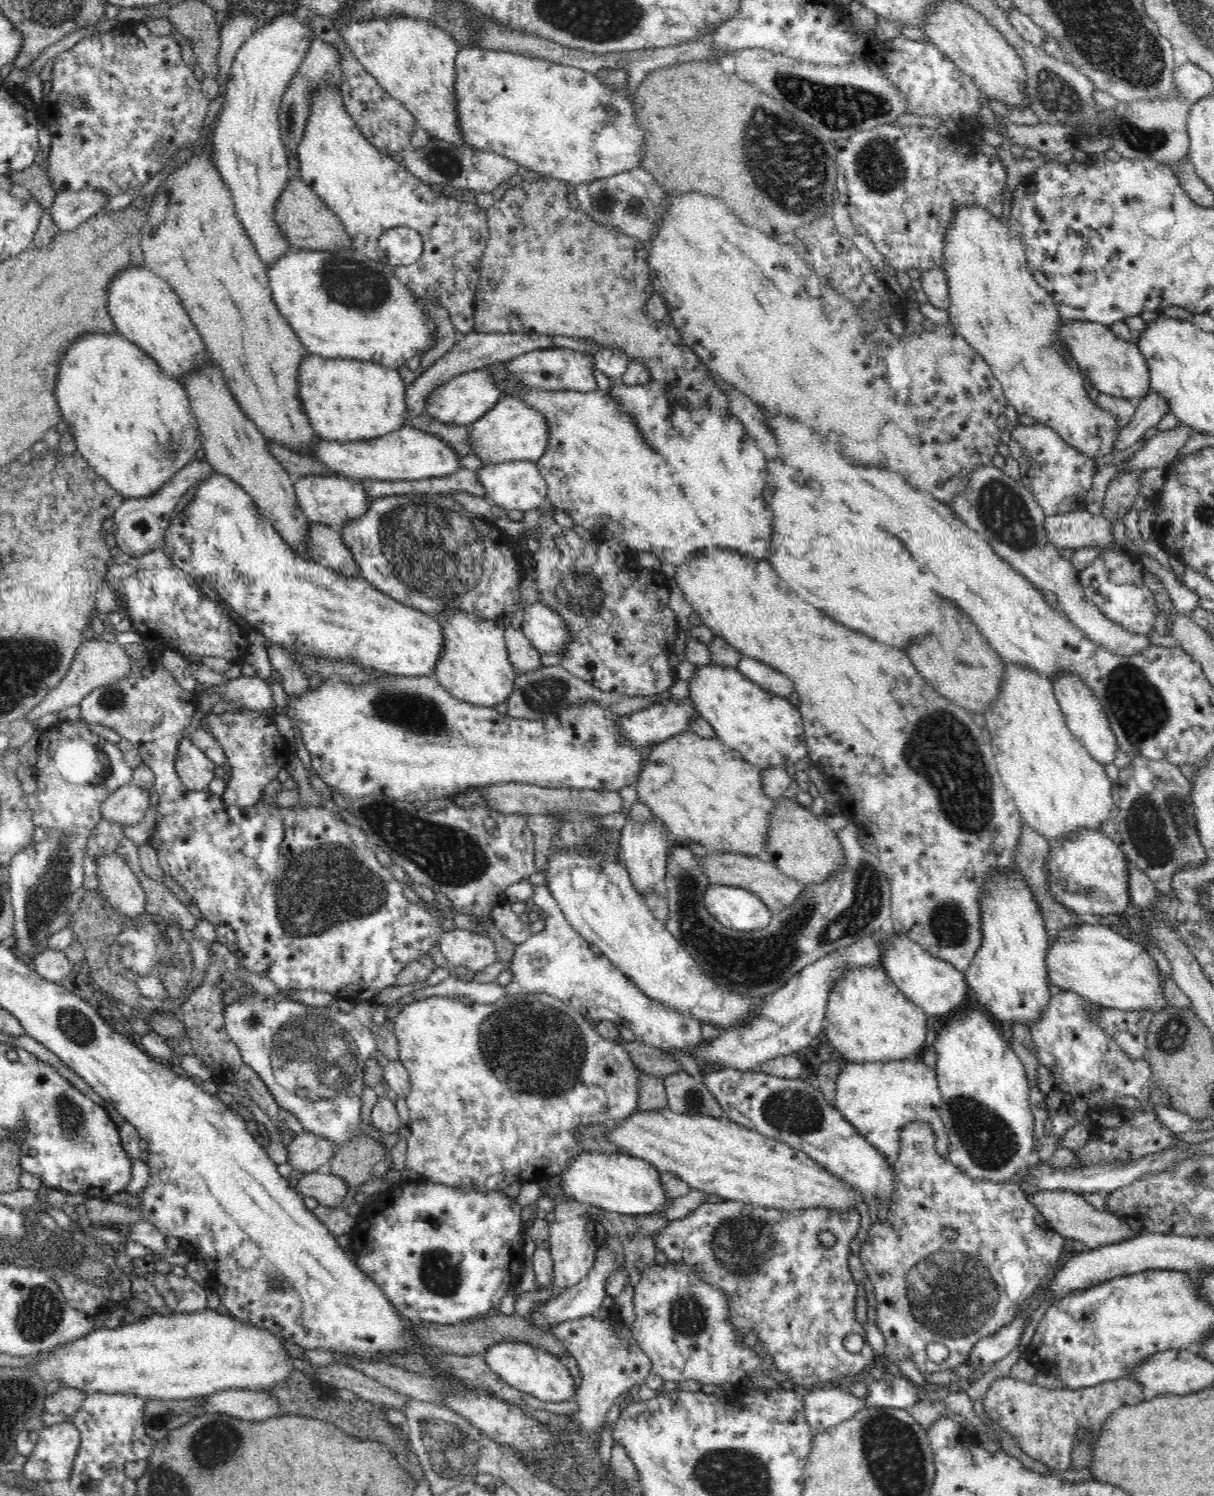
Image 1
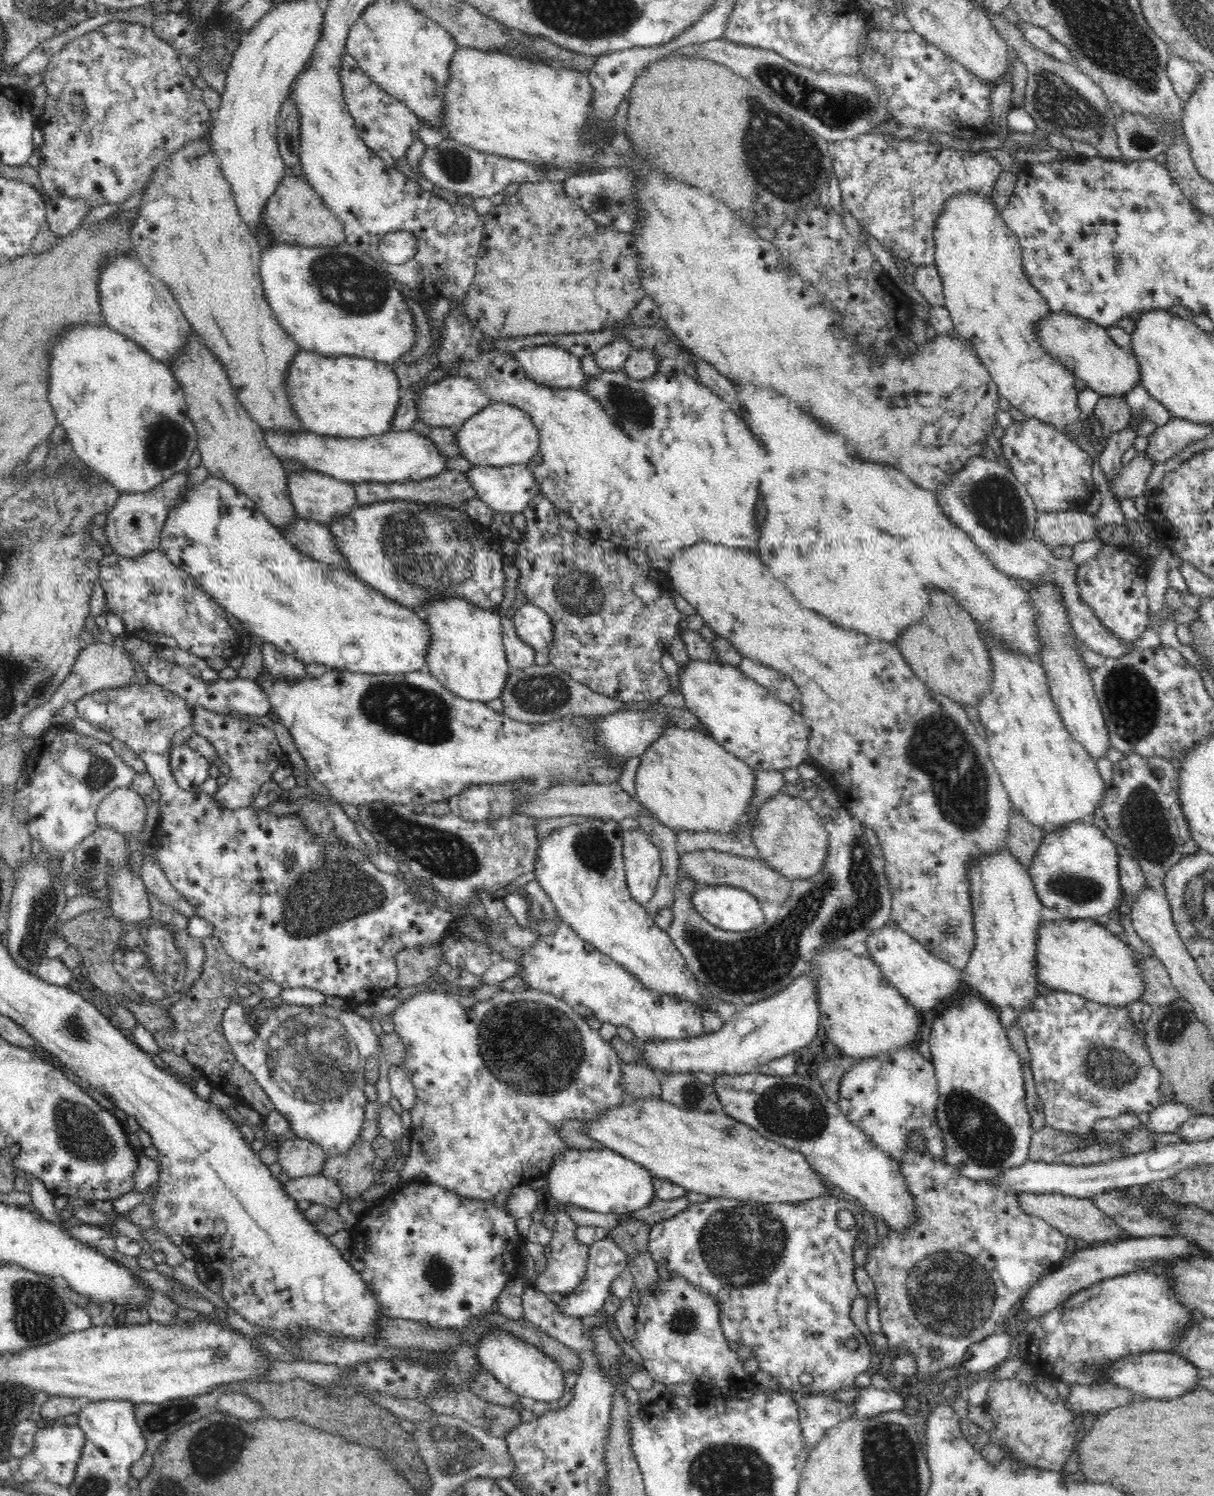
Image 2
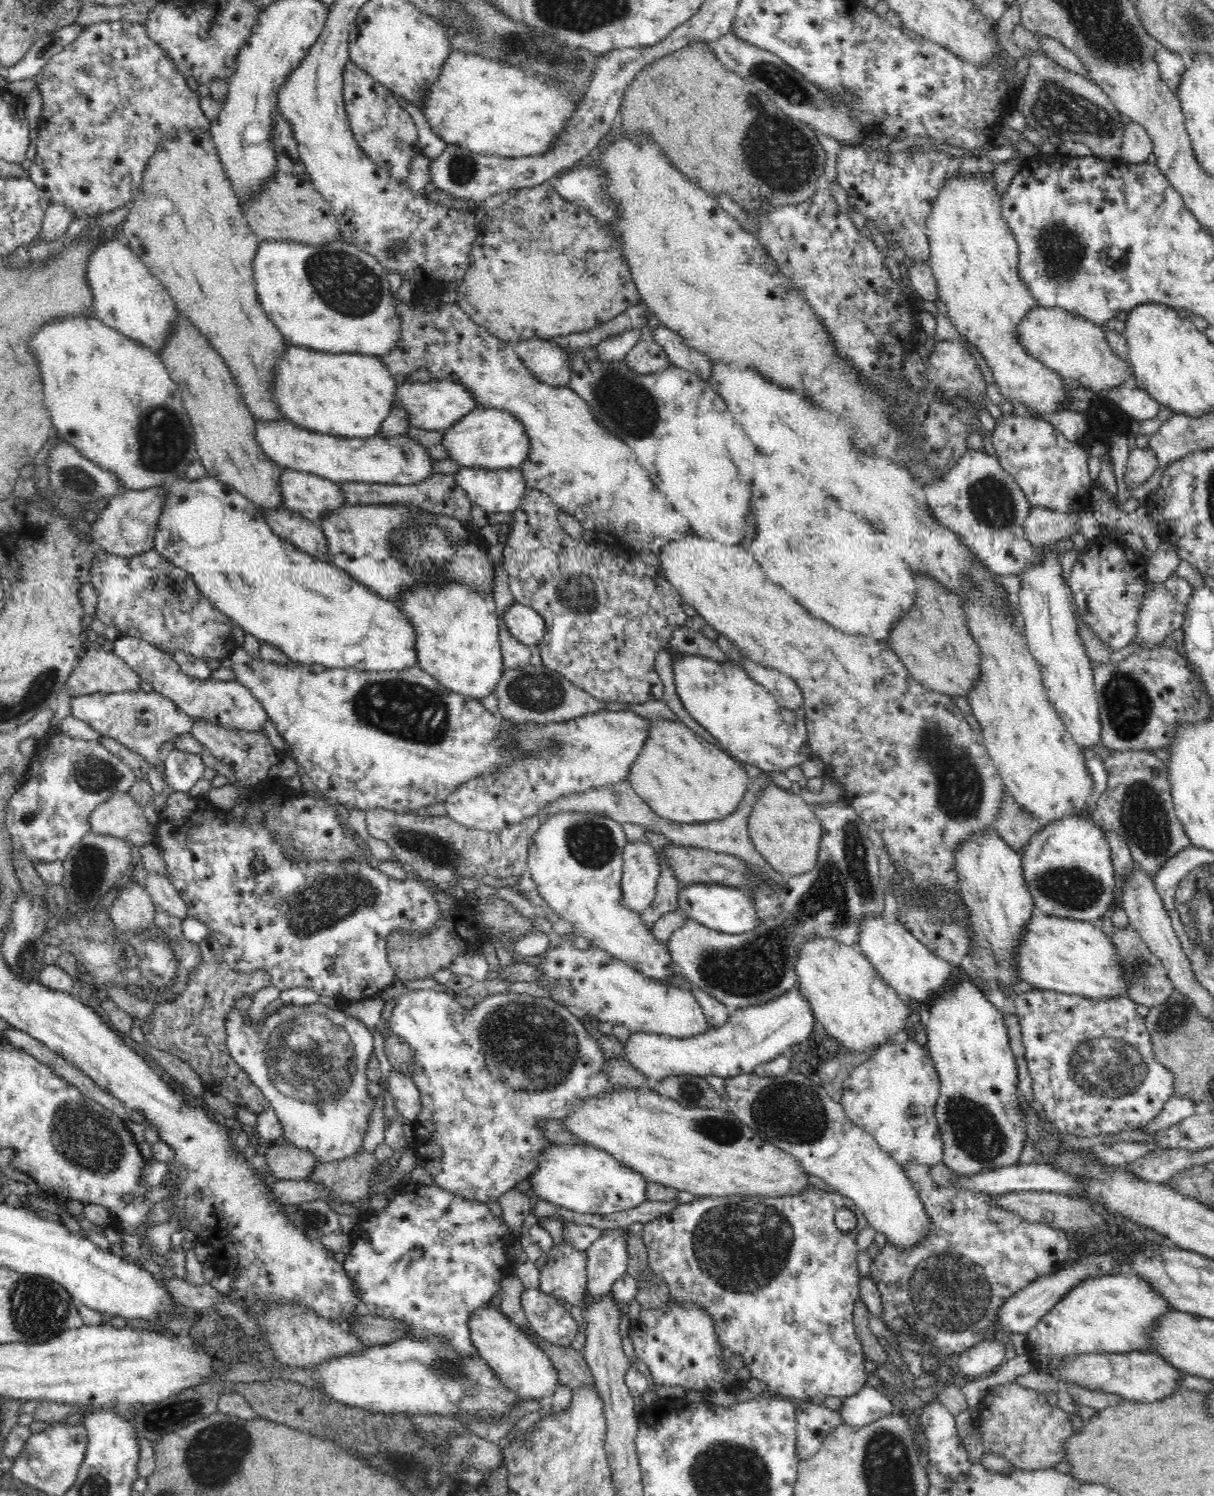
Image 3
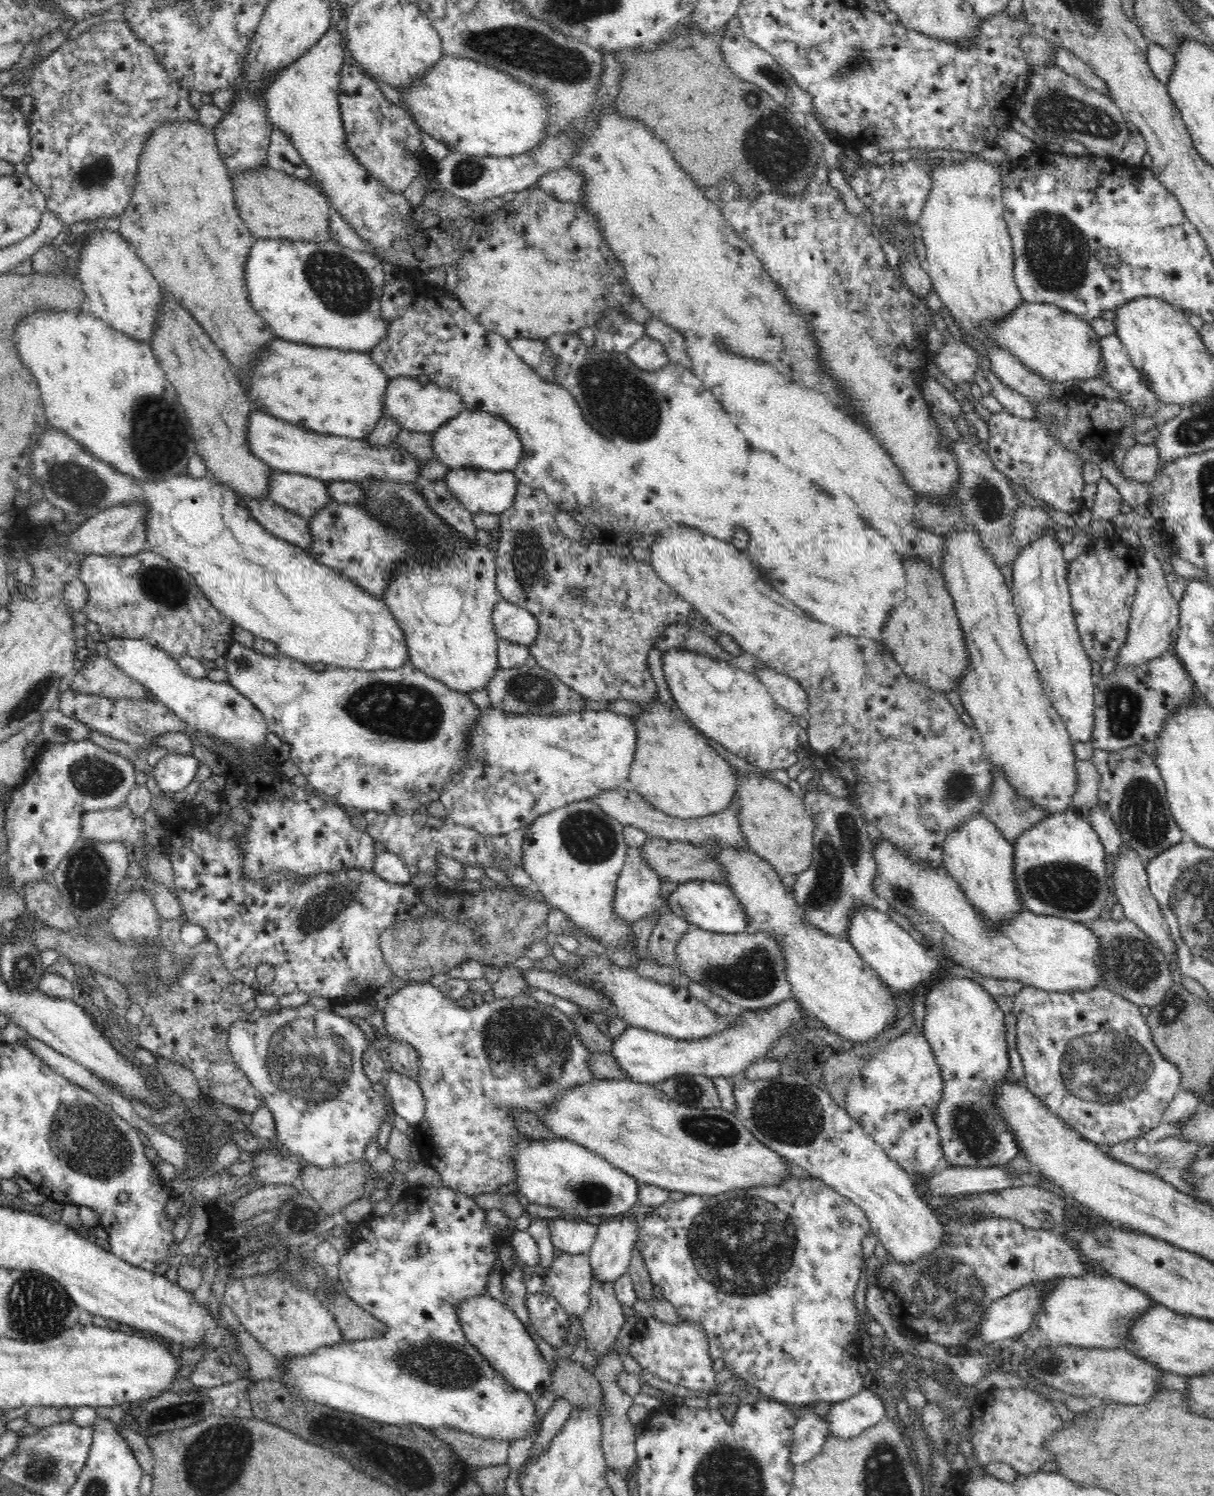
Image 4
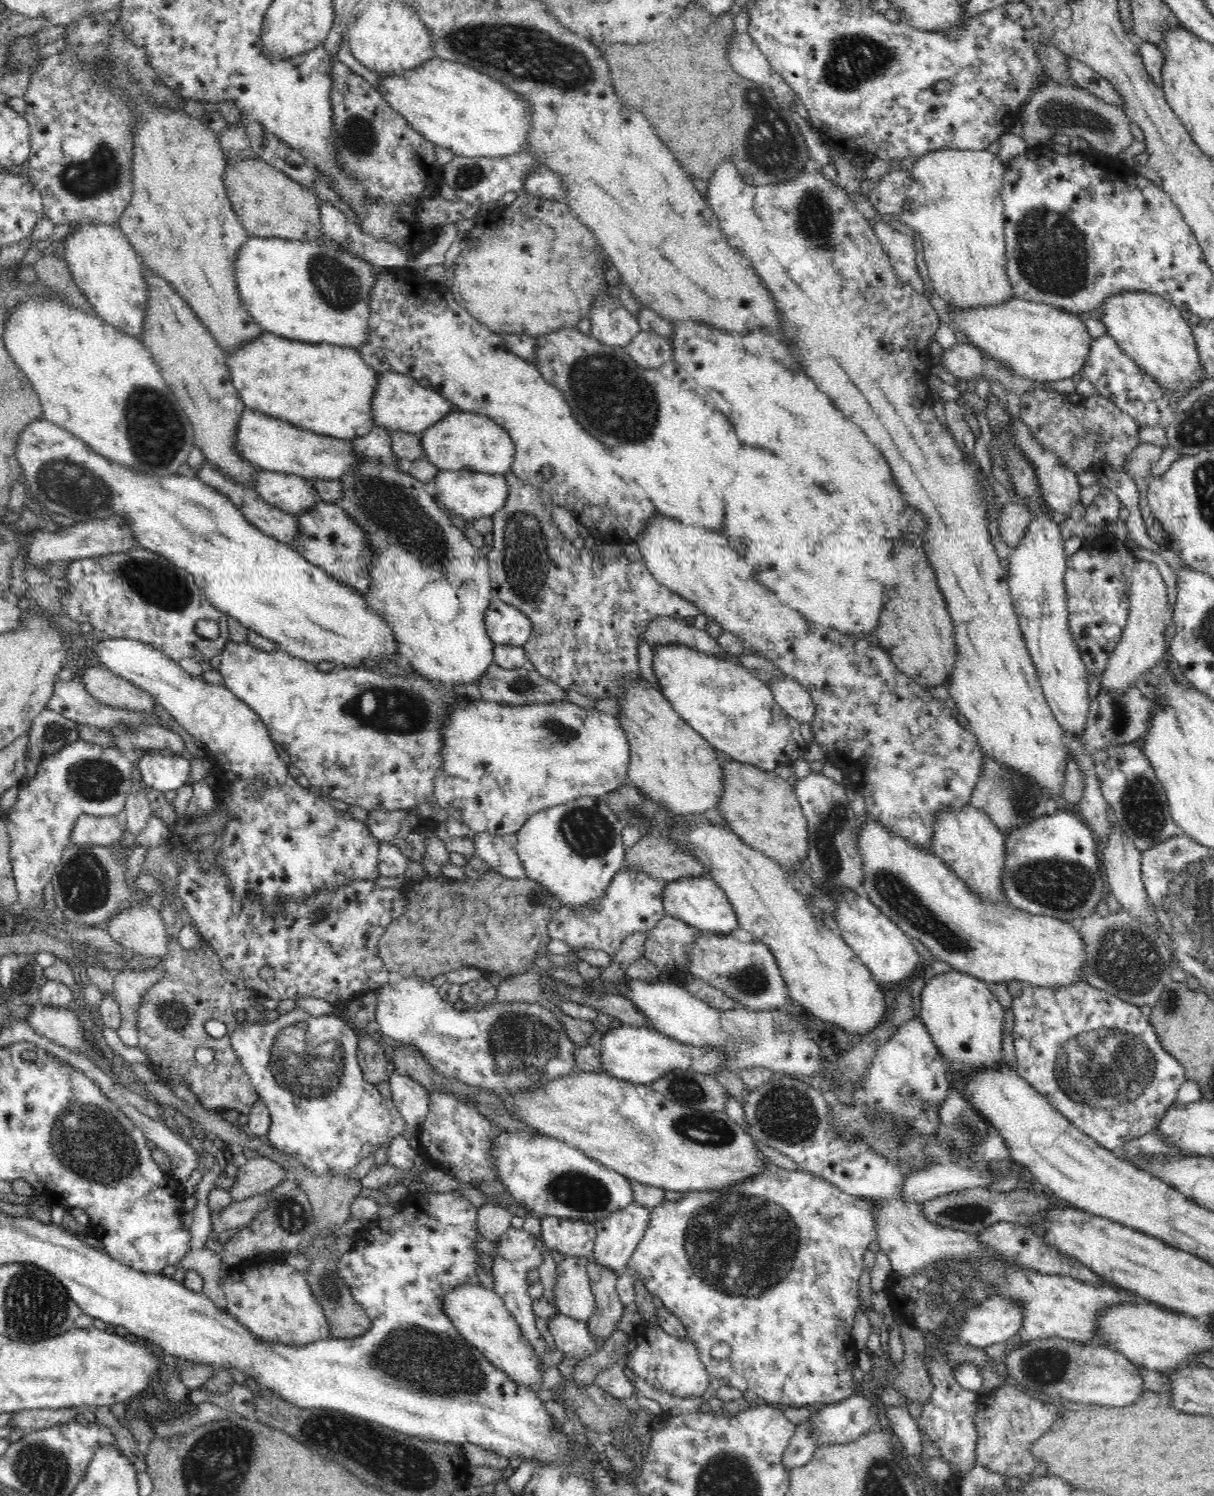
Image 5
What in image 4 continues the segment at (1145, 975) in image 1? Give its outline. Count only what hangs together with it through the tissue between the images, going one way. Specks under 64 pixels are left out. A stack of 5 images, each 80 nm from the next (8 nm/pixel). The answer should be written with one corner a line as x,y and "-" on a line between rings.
884,837
875,844
873,857
877,871
872,883
875,893
902,914
916,932
929,942
944,946
943,960
952,965
964,966
978,973
980,978
1014,980
1039,990
1050,992
1086,992
1090,988
1104,988
1102,983
1102,959
1100,959
1101,942
1082,922
1074,922
1056,916
1038,915
1028,909
1022,909
1017,915
1006,919
1003,923
990,925
990,921
982,919
976,907
968,901
960,885
942,867
920,865
916,858
908,857
900,847

